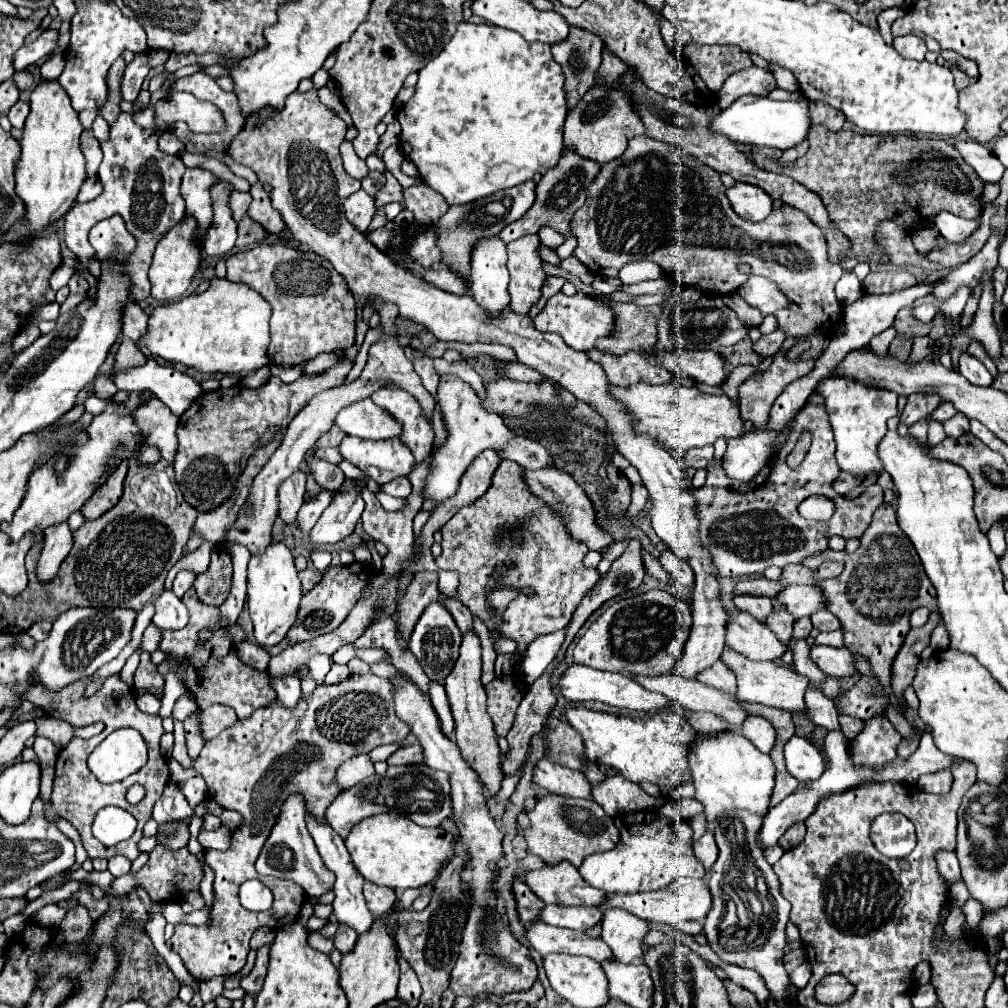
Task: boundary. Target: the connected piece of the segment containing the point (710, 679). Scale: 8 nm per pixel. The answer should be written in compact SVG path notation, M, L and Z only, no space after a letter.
M715 662L711 668L701 672L697 676L697 680L711 686L711 688L719 688L719 692L731 692L731 694L737 692L735 676L727 666L723 666L723 662Z

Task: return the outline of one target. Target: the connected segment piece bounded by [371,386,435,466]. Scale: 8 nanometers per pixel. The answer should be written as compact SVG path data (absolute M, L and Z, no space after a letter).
M389 386L373 392L371 400L383 410L387 410L395 420L399 420L399 424L403 424L403 432L399 434L399 440L403 440L403 444L407 444L407 448L413 452L415 466L427 460L433 448L435 434L419 402L409 392L403 392L397 386Z

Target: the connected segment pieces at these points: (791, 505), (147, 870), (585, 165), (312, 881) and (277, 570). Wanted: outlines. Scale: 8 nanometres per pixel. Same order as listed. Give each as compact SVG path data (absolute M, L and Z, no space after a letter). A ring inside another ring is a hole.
M805 404L793 418L791 422L791 430L787 434L787 442L783 444L783 448L775 454L775 458L771 460L771 464L767 464L761 472L757 472L747 484L735 484L725 472L723 472L723 464L721 460L711 460L707 464L707 482L701 488L693 488L691 494L695 498L695 510L699 516L699 538L703 548L707 548L711 552L711 564L717 570L717 574L721 576L743 576L743 574L755 574L755 572L763 572L769 566L787 566L787 564L803 564L803 560L807 556L815 556L821 554L829 548L829 538L839 534L845 540L849 538L861 538L863 532L867 530L867 526L871 524L871 516L873 510L883 502L883 490L879 484L869 484L865 486L865 492L859 494L857 498L845 498L839 496L833 490L833 482L839 476L839 466L835 460L835 442L833 442L833 432L825 414L823 406L815 406L815 404ZM803 430L811 430L813 434L813 442L811 448L805 456L805 460L801 462L799 468L789 468L785 464L785 456L791 452L791 448L795 446L799 434ZM811 494L823 494L831 500L835 500L835 514L827 520L827 522L817 522L817 520L805 520L799 512L797 506L801 504L801 500L805 500Z
M159 844L159 846L155 846L155 848L151 850L149 862L147 862L135 876L133 876L133 874L125 874L125 876L121 876L121 878L113 880L109 892L103 892L103 890L99 890L97 886L93 886L93 896L95 896L95 898L101 898L101 896L105 896L105 894L107 894L107 896L127 896L127 894L133 890L135 884L141 884L141 886L149 892L149 896L151 896L151 900L153 900L155 904L181 902L189 892L199 890L201 880L203 880L203 862L201 862L195 854L191 854L187 846L185 846L185 848L179 848L179 850L171 850L171 848L163 846L163 844Z
M565 148L557 166L549 168L547 174L543 174L543 178L539 180L535 204L525 212L523 218L505 226L499 232L499 238L503 242L511 242L511 240L517 240L519 236L535 234L541 226L551 226L567 238L569 236L569 220L571 220L573 212L585 202L585 190L595 180L595 176L599 174L599 168L601 166L595 164L593 160L583 160L583 156L575 156L575 152L567 152L567 148Z
M295 792L295 796L287 796L287 804L283 804L283 812L279 812L279 820L271 828L271 834L265 840L265 846L257 858L255 868L263 876L277 876L277 878L285 878L299 884L309 896L319 896L333 890L335 874L323 864L315 848L315 842L311 840L311 834L307 832L303 796L299 796L299 792Z
M271 540L271 544L263 552L251 554L247 566L247 606L255 626L255 638L259 644L273 646L285 638L287 630L295 622L301 596L303 590L297 578L295 558L285 542Z

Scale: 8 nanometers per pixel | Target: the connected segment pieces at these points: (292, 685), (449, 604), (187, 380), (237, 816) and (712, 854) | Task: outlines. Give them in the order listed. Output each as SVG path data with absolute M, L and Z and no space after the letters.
M299 674L295 676L283 676L283 678L271 678L271 686L277 690L277 700L285 708L295 708L295 704L301 698L301 678Z
M445 598L445 600L443 600L443 606L451 612L453 620L457 622L457 626L459 626L459 630L461 630L463 634L465 634L467 630L471 630L471 628L473 628L471 612L469 612L469 608L467 608L467 606L463 606L459 600L455 600L455 598Z
M149 358L145 366L117 372L115 384L119 390L129 390L129 392L145 388L151 390L177 416L181 416L191 406L191 402L203 392L197 380L171 366L161 366L153 358Z
M224 810L220 818L222 820L222 824L231 831L235 830L242 822L241 814L232 810Z
M707 828L705 834L697 840L697 844L693 844L693 852L695 852L695 856L701 860L701 864L705 868L711 868L715 864L719 850L717 850L715 834L711 832L711 828Z

